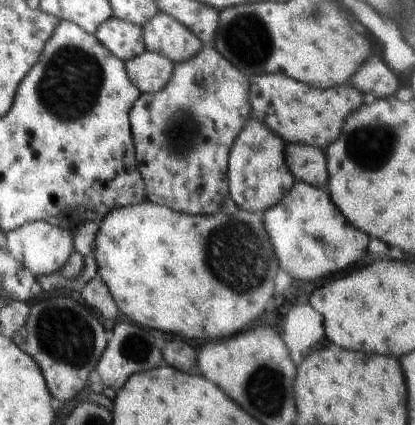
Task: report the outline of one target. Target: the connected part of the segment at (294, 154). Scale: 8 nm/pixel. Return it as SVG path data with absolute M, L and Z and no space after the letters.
M296 142L286 143L283 153L285 163L296 181L321 188L328 186L326 160L320 148Z

